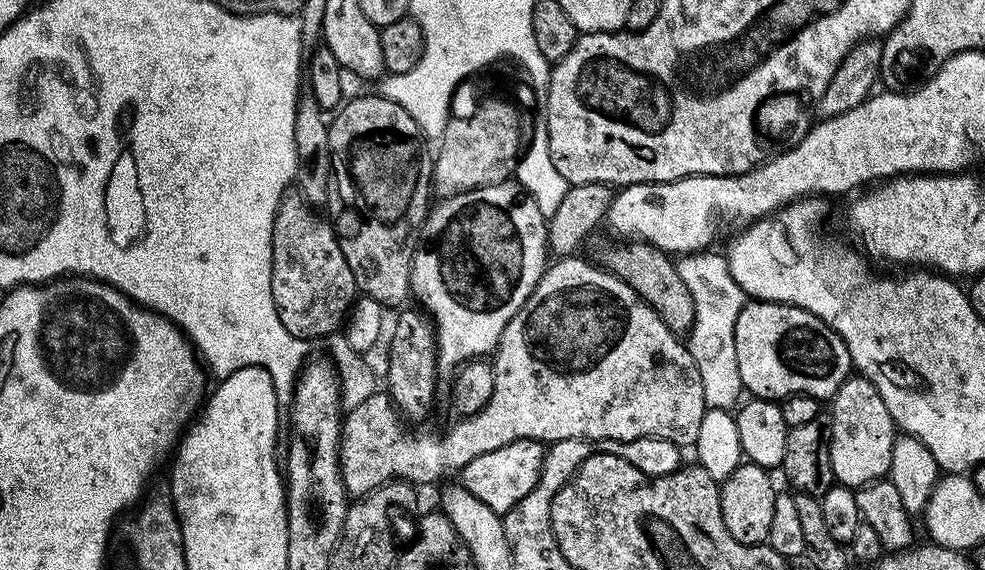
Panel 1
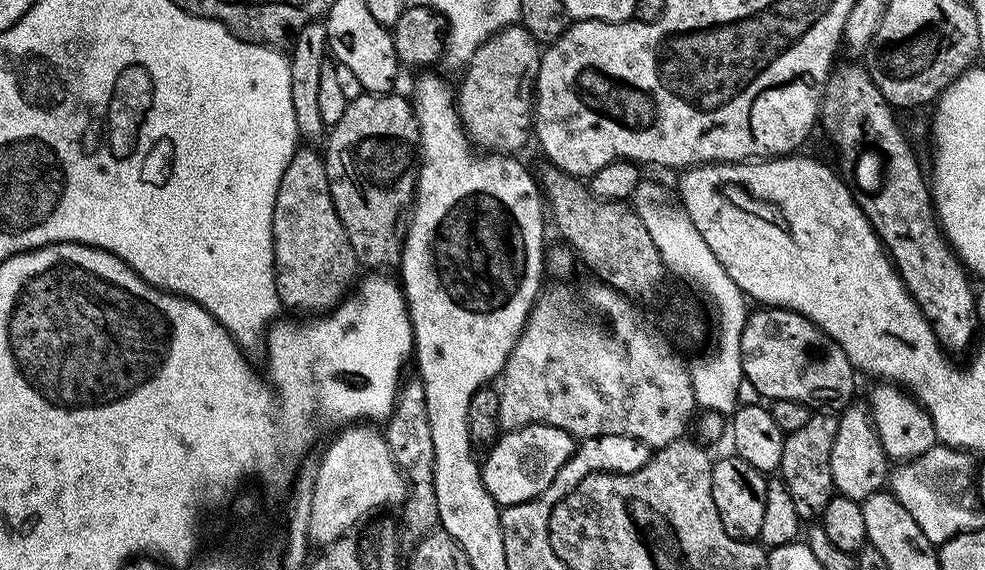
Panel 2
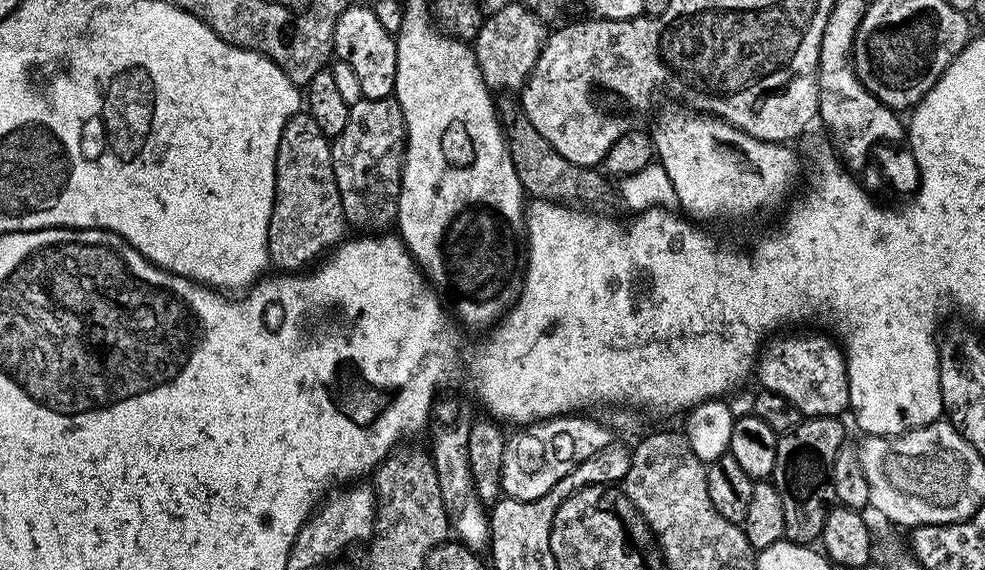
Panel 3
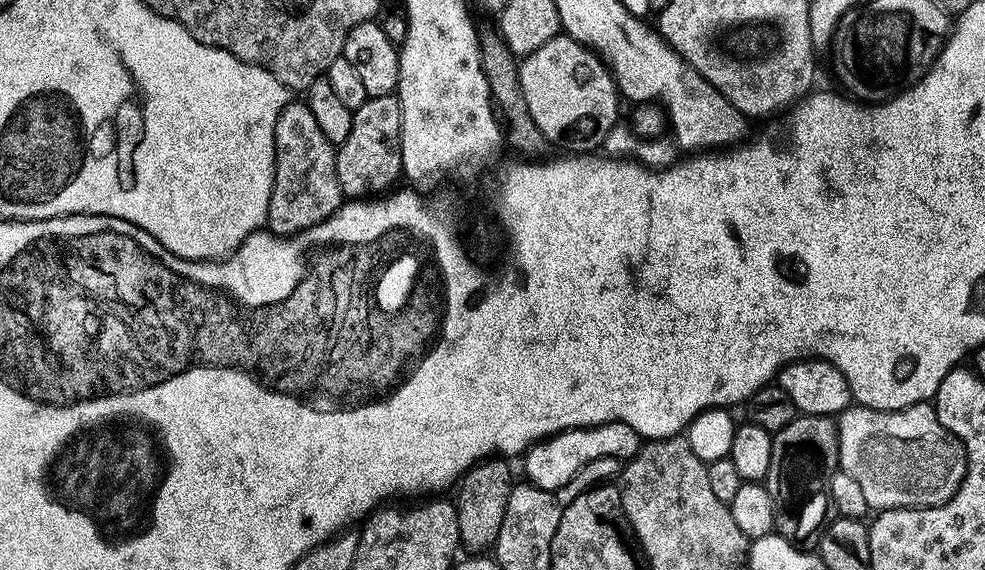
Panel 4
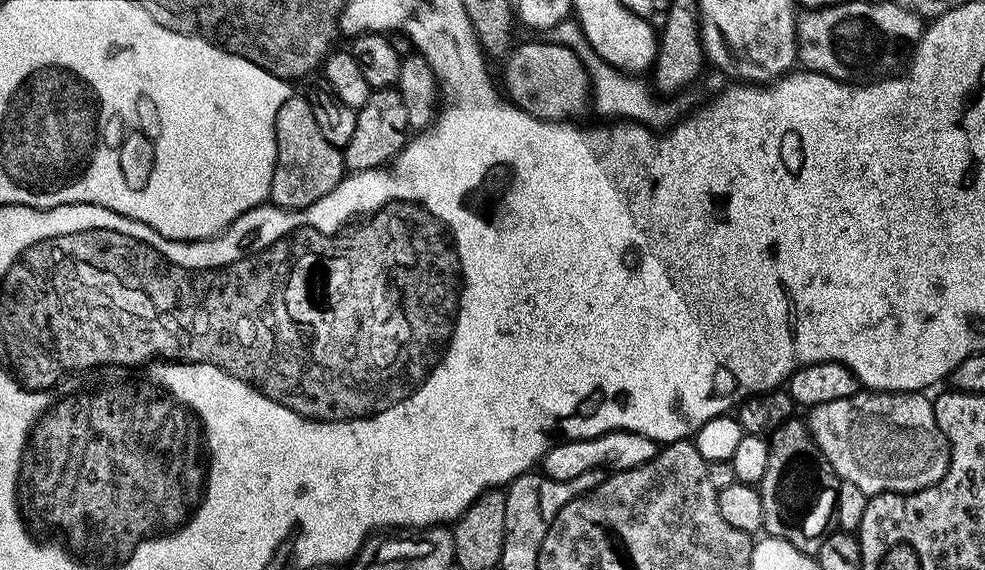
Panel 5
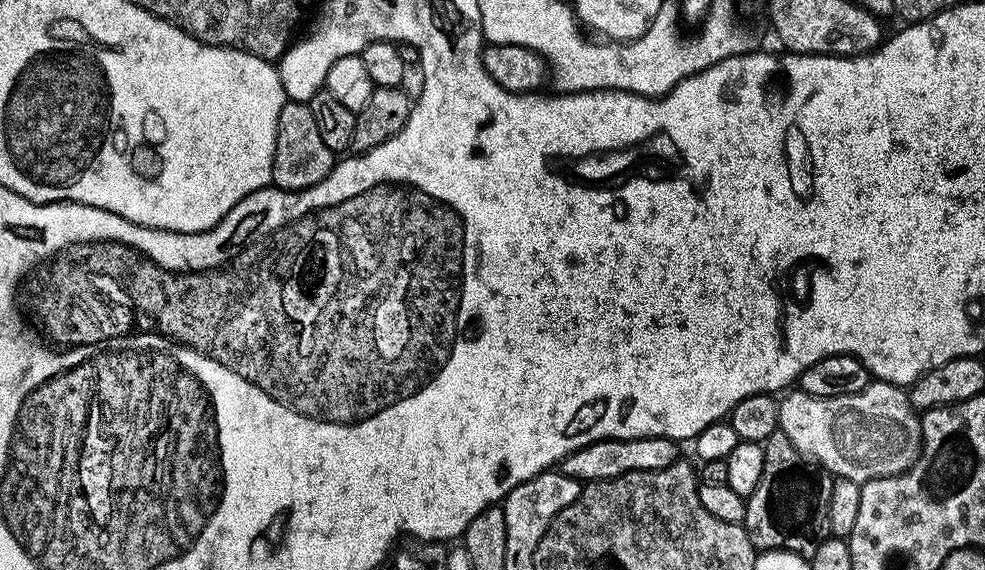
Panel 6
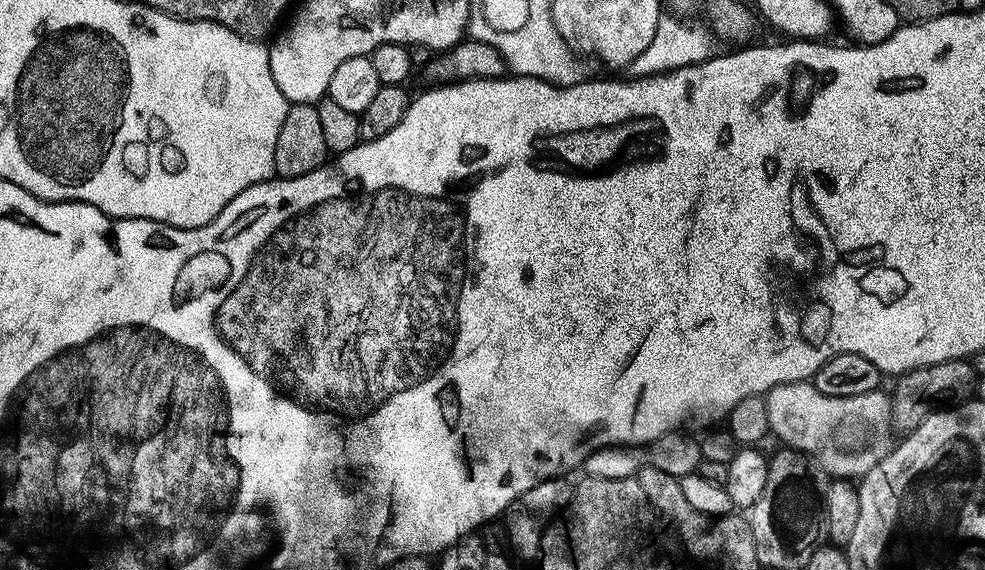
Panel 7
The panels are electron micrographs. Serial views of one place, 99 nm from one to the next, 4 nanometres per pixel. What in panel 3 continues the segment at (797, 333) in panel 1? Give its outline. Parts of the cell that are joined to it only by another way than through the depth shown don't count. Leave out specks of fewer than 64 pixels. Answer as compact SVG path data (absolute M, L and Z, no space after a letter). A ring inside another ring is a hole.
M780 334L772 339L765 343L754 369L755 375L760 375L759 387L766 392L782 394L782 398L790 398L805 417L843 417L849 411L850 382L841 345L831 344L824 336L784 337Z

